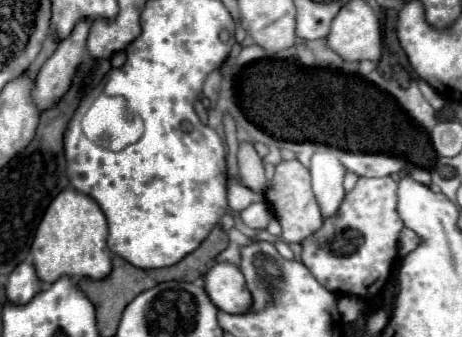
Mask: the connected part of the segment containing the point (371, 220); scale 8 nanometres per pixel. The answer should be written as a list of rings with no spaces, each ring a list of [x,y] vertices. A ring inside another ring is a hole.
[[[361,176],[353,190],[347,192],[337,214],[327,218],[327,224],[301,242],[301,260],[331,292],[359,298],[375,296],[390,277],[392,264],[398,256],[401,228],[403,220],[397,214],[397,184],[393,184],[393,178]]]

